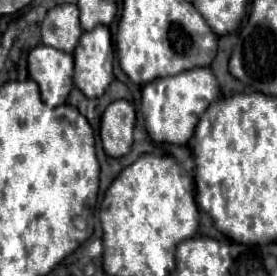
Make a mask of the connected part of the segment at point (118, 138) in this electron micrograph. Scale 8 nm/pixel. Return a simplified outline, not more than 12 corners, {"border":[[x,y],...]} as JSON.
{"border":[[113,101],[101,117],[101,143],[109,157],[133,145],[135,109]]}

